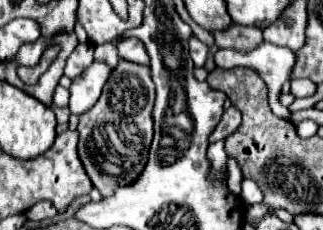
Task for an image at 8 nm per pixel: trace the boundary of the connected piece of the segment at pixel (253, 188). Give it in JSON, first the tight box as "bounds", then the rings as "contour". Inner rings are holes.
{"bounds":[242,178,262,204],"contour":[[[242,178],[242,200],[246,200],[248,204],[254,204],[254,202],[260,202],[262,200],[262,192],[260,188],[250,180],[250,178]]]}

